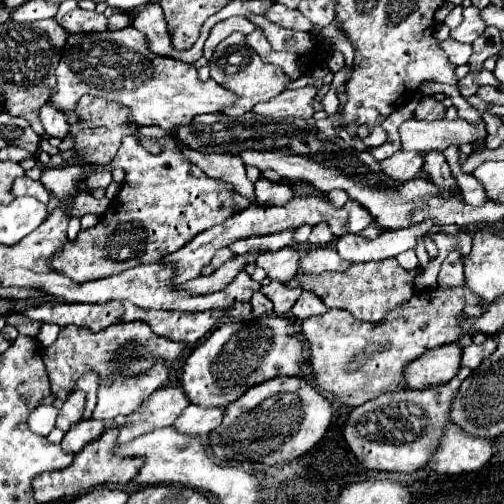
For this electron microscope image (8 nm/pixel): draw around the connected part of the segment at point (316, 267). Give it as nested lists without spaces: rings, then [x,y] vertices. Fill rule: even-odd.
[[[314,247],[300,257],[300,269],[304,273],[324,273],[324,271],[346,271],[350,261],[344,261],[336,249]]]

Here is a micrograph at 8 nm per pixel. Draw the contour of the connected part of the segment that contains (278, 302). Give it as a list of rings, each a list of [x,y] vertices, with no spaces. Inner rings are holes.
[[[270,281],[266,285],[260,287],[260,293],[264,293],[272,303],[274,303],[274,311],[284,315],[284,313],[290,313],[292,305],[296,303],[296,299],[300,297],[302,289],[290,289],[282,283],[276,283],[276,281]]]

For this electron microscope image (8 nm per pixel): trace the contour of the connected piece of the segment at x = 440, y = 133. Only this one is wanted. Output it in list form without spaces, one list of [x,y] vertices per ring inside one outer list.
[[[408,119],[400,125],[400,139],[402,139],[402,149],[418,149],[418,151],[444,151],[446,147],[458,143],[476,143],[486,137],[484,123],[474,127],[464,119],[448,121],[418,121],[418,119]]]

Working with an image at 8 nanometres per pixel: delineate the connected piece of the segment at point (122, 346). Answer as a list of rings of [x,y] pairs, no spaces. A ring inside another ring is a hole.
[[[132,321],[132,323],[116,323],[98,333],[76,325],[62,327],[58,339],[52,345],[42,349],[42,359],[46,363],[46,371],[50,377],[52,395],[64,401],[76,389],[76,381],[88,371],[98,373],[100,381],[112,375],[138,377],[150,371],[158,359],[162,359],[164,363],[174,363],[182,355],[182,351],[184,351],[184,343],[164,339],[154,331],[150,331],[146,323]]]

